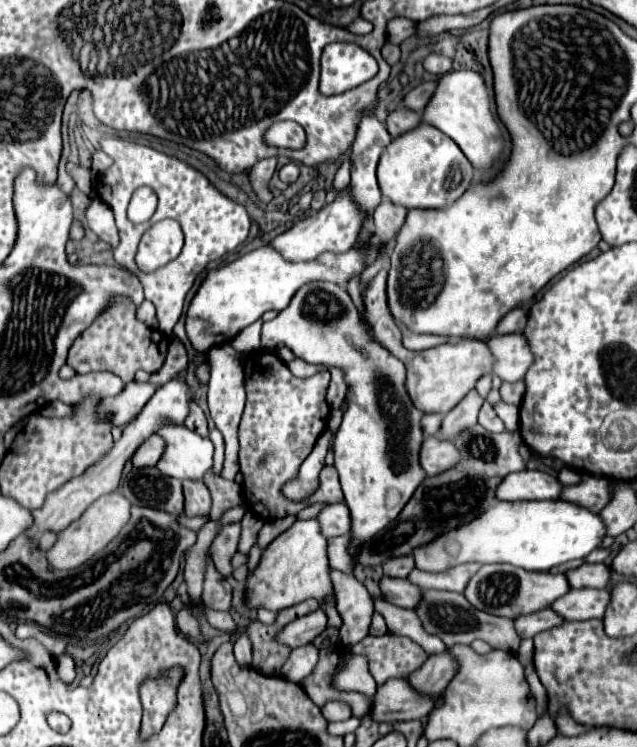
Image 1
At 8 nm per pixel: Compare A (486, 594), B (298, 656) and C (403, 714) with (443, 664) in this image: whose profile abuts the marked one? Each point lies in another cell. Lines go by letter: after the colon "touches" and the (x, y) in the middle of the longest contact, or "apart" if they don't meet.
A: apart
B: apart
C: touches (416, 690)

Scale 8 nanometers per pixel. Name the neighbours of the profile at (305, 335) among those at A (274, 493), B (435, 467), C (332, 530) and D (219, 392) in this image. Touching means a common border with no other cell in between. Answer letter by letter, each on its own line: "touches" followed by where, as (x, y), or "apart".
A: touches (339, 482)
B: touches (419, 459)
C: touches (350, 516)
D: apart

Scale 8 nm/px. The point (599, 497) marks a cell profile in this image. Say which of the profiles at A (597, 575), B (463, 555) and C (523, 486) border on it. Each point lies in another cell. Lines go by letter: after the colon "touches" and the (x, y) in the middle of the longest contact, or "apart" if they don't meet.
A: apart
B: touches (578, 505)
C: touches (560, 490)

